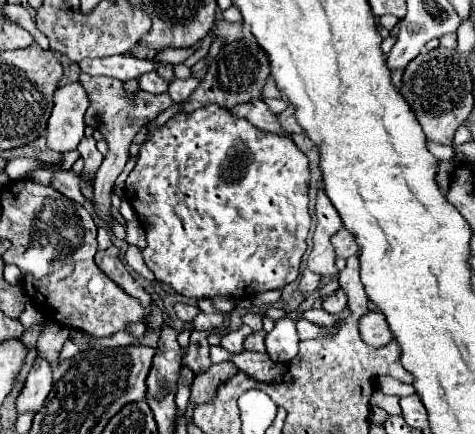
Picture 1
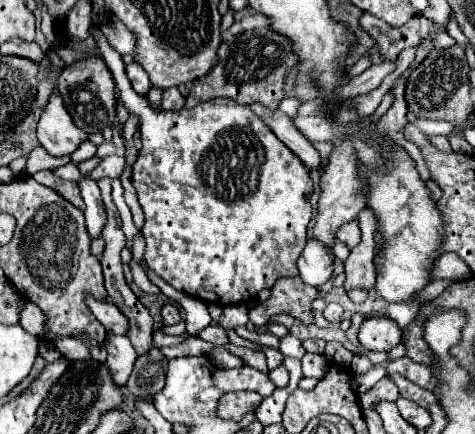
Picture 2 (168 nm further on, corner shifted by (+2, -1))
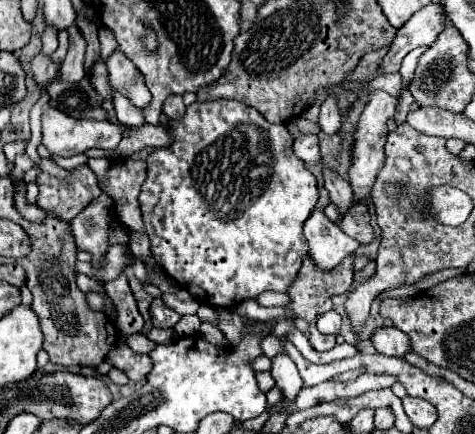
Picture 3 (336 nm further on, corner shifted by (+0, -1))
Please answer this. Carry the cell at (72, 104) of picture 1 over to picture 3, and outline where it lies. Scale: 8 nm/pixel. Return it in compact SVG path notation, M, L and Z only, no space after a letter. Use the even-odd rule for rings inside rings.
M48 107L42 115L42 145L52 153L60 157L72 157L80 155L92 147L98 149L116 149L122 139L122 125L114 125L110 121L86 121L86 119L74 119L54 107Z

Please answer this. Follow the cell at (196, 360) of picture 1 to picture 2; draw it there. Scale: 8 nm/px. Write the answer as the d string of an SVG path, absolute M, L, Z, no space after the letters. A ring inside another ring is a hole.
M156 331L156 333L154 333L154 345L156 345L156 347L164 347L164 345L178 345L180 341L184 341L184 339L187 338L188 335L182 335L182 337L170 337L170 335L162 333L162 331Z

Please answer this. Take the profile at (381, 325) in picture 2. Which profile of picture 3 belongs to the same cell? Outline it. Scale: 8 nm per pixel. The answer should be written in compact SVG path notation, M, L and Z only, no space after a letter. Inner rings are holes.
M378 327L372 335L372 345L382 355L404 357L410 351L410 339L406 333L398 331L396 327Z

